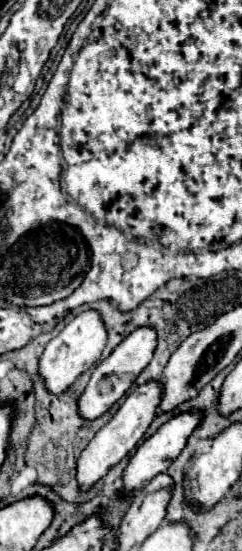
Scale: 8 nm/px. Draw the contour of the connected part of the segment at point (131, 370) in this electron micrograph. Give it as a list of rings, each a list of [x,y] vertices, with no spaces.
[[[141,326],[133,330],[129,336],[125,336],[123,342],[115,346],[115,350],[109,354],[109,358],[97,364],[85,392],[79,398],[79,414],[87,420],[93,420],[105,414],[129,390],[129,386],[137,380],[143,368],[151,362],[155,348],[157,348],[157,330],[153,326]]]

